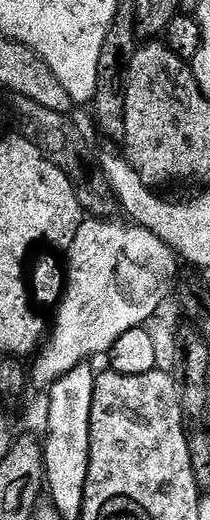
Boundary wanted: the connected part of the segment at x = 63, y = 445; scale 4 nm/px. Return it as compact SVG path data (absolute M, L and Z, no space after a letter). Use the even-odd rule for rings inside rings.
M91 361L80 362L74 370L54 383L46 394L48 424L42 434L44 444L43 469L47 493L54 490L54 478L58 482L86 482L90 467L90 418L91 404L96 396L96 374ZM64 410L66 416L60 416Z

